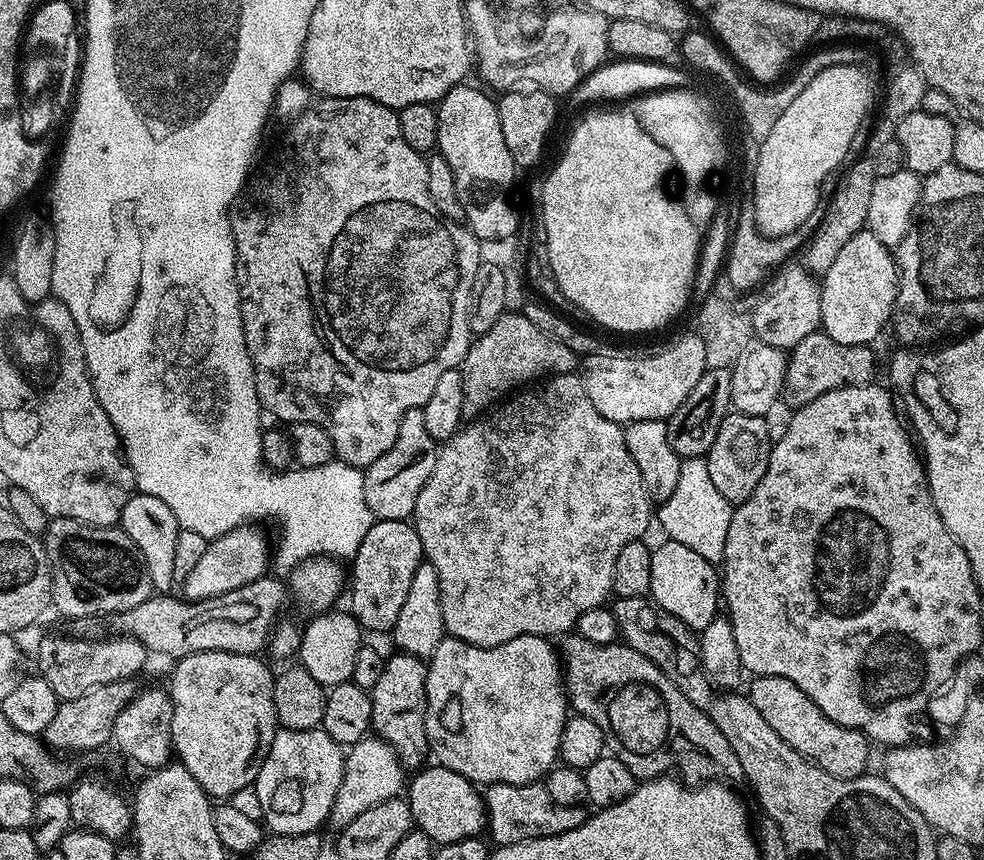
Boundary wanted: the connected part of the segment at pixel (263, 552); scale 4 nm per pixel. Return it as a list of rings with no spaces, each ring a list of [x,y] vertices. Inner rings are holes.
[[[241,526],[222,534],[217,540],[209,540],[206,554],[194,566],[194,571],[182,582],[183,599],[205,600],[211,596],[230,594],[242,585],[262,578],[270,568],[270,540],[256,526]],[[269,564],[269,568],[268,568]]]

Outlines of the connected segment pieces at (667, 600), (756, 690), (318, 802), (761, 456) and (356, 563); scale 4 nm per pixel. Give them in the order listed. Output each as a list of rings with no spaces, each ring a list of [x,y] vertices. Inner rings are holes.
[[[665,539],[664,544],[652,548],[650,562],[650,586],[648,591],[656,605],[678,618],[693,633],[699,634],[718,616],[718,605],[722,600],[722,576],[717,565],[706,562],[702,554],[694,554],[682,542]]]
[[[752,676],[752,685],[746,689],[746,695],[751,700],[754,710],[766,718],[770,730],[782,738],[798,754],[802,754],[812,763],[817,764],[826,774],[834,774],[834,778],[853,780],[865,775],[868,768],[868,748],[870,741],[856,728],[838,726],[818,708],[790,678],[778,678],[777,676]]]
[[[323,727],[310,730],[280,728],[262,762],[254,785],[258,802],[262,802],[262,820],[267,831],[272,834],[306,834],[323,829],[323,824],[329,823],[334,798],[338,798],[338,786],[342,786],[345,755],[345,749],[334,742],[334,738],[330,738]]]
[[[732,410],[722,426],[718,426],[718,438],[714,438],[714,446],[710,446],[706,459],[714,487],[722,494],[722,498],[734,506],[750,498],[758,482],[762,482],[762,474],[766,474],[774,443],[773,433],[768,433],[768,422],[763,416],[751,416]]]
[[[376,520],[372,523],[370,530],[366,530],[366,538],[362,538],[350,560],[350,611],[361,629],[384,633],[392,629],[394,622],[398,622],[406,594],[410,594],[414,570],[418,570],[423,560],[424,547],[408,520]]]

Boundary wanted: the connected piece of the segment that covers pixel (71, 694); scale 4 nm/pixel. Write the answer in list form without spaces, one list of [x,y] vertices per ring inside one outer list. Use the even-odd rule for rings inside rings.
[[[117,634],[109,640],[79,640],[76,636],[44,636],[36,660],[40,663],[39,675],[50,682],[57,701],[73,700],[94,686],[106,686],[110,682],[139,677],[144,663],[150,659],[148,647],[132,636]]]

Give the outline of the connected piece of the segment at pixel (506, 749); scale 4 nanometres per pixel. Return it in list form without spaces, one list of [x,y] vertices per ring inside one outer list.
[[[445,635],[442,642],[434,650],[434,654],[427,661],[428,677],[426,678],[426,714],[424,715],[424,729],[428,735],[428,747],[431,755],[436,755],[439,767],[449,768],[462,778],[471,780],[477,786],[490,784],[534,784],[543,781],[544,777],[557,767],[560,755],[560,743],[562,742],[562,730],[570,715],[568,694],[564,687],[562,675],[562,661],[551,639],[543,636],[523,636],[522,638],[510,638],[510,642],[502,642],[502,646],[483,648],[474,646],[470,642],[462,642],[458,638]]]

